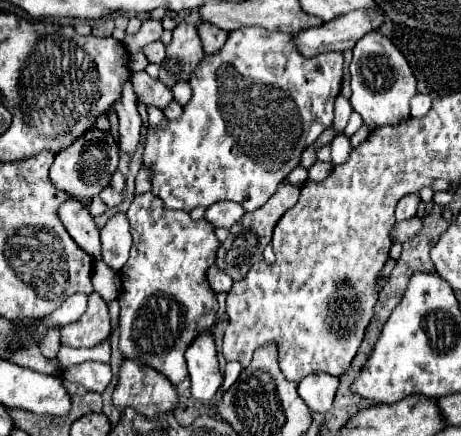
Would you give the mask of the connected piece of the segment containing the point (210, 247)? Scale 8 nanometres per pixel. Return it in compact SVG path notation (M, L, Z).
M150 191L140 193L134 197L130 209L130 233L134 239L130 259L120 271L122 289L120 289L120 351L124 357L138 359L142 363L152 365L154 369L162 371L174 385L178 385L188 373L186 373L186 361L184 361L184 349L192 343L192 337L204 329L214 329L214 319L218 311L218 301L214 291L210 291L210 285L206 281L206 269L214 265L216 251L218 251L218 239L214 235L214 229L208 225L208 221L192 221L188 213L176 213L168 211L160 205L160 199L154 197Z

